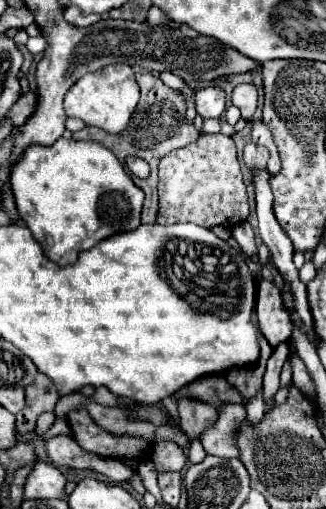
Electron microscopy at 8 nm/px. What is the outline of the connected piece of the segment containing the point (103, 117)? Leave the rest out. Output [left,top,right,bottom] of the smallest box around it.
[64,63,140,133]

